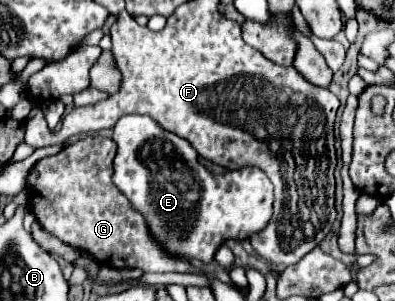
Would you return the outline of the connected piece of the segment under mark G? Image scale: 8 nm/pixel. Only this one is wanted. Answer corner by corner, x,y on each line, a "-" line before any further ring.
88,135
84,139
78,139
76,143
68,145
64,151
52,157
40,159
26,179
26,189
30,195
30,207
40,221
40,225
62,239
64,243
74,245
76,249
84,249
96,257
100,265
116,267
116,269
142,269
146,273
194,273
194,275
206,275
198,271
188,259
182,259
178,255
168,253
156,239
150,235
150,227
146,227
146,219
134,207
130,207
130,201
118,191
118,187
112,183
112,159
116,155
116,143
112,139
100,137
100,135

